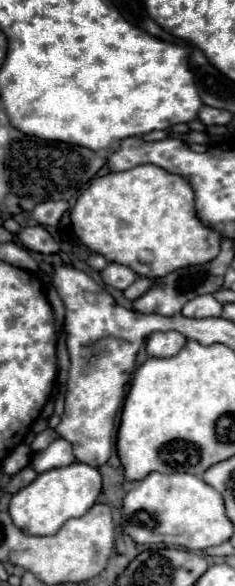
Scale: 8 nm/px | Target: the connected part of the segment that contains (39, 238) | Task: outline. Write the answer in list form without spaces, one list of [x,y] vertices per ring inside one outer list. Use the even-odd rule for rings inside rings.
[[[43,226],[23,228],[17,234],[17,238],[25,248],[29,248],[33,252],[39,252],[39,254],[55,254],[55,252],[59,252],[59,244],[53,240],[53,236]]]

